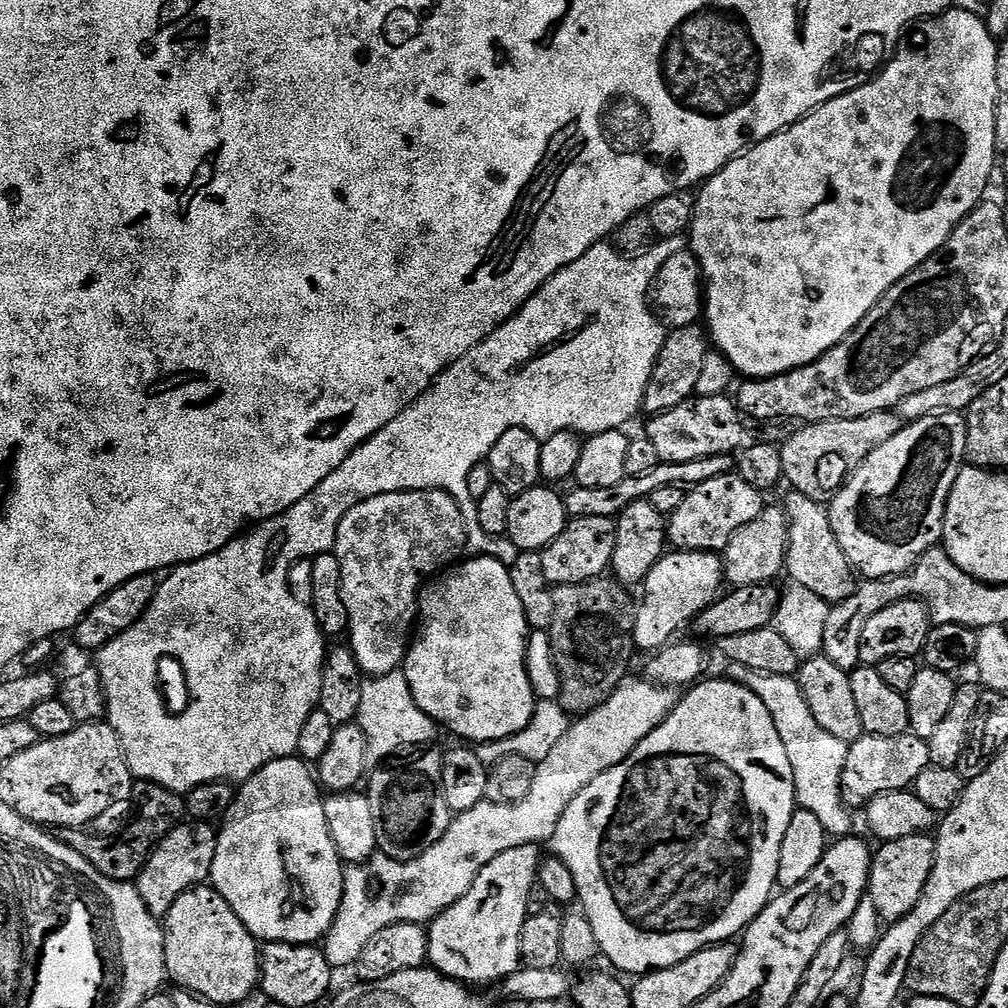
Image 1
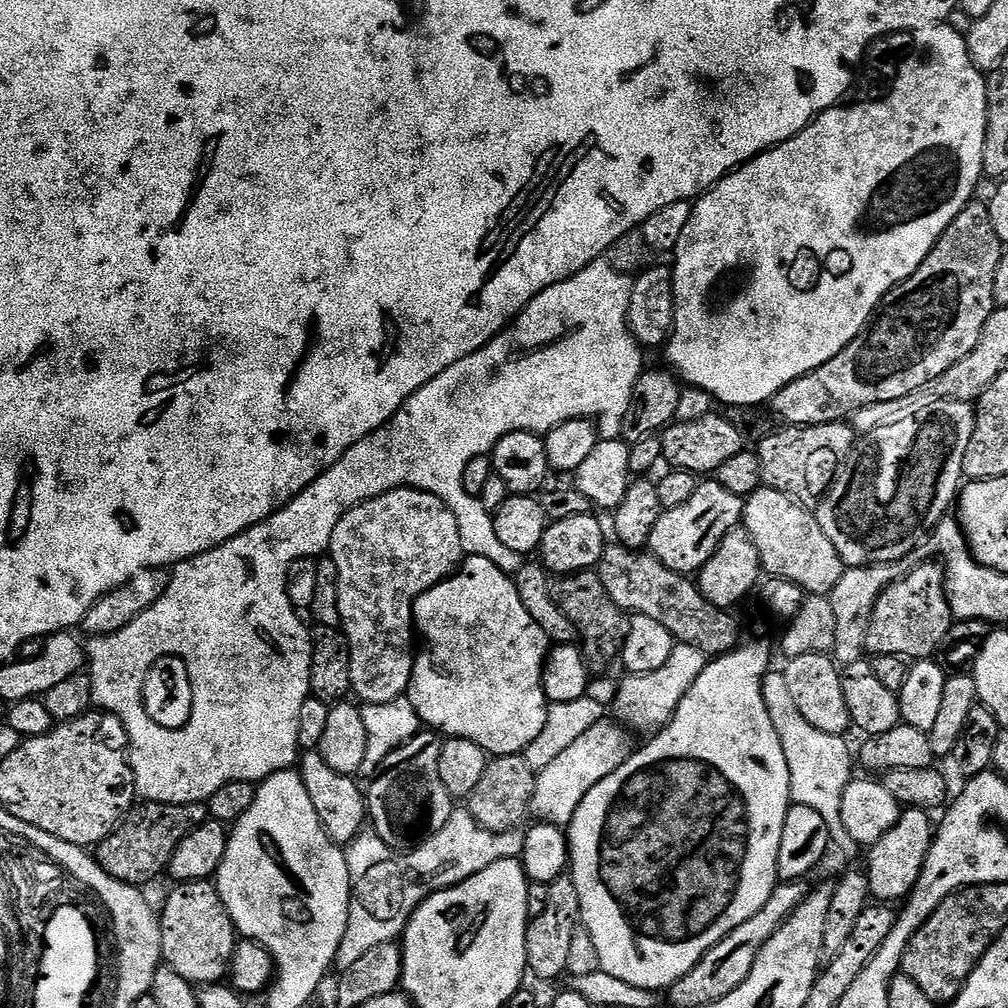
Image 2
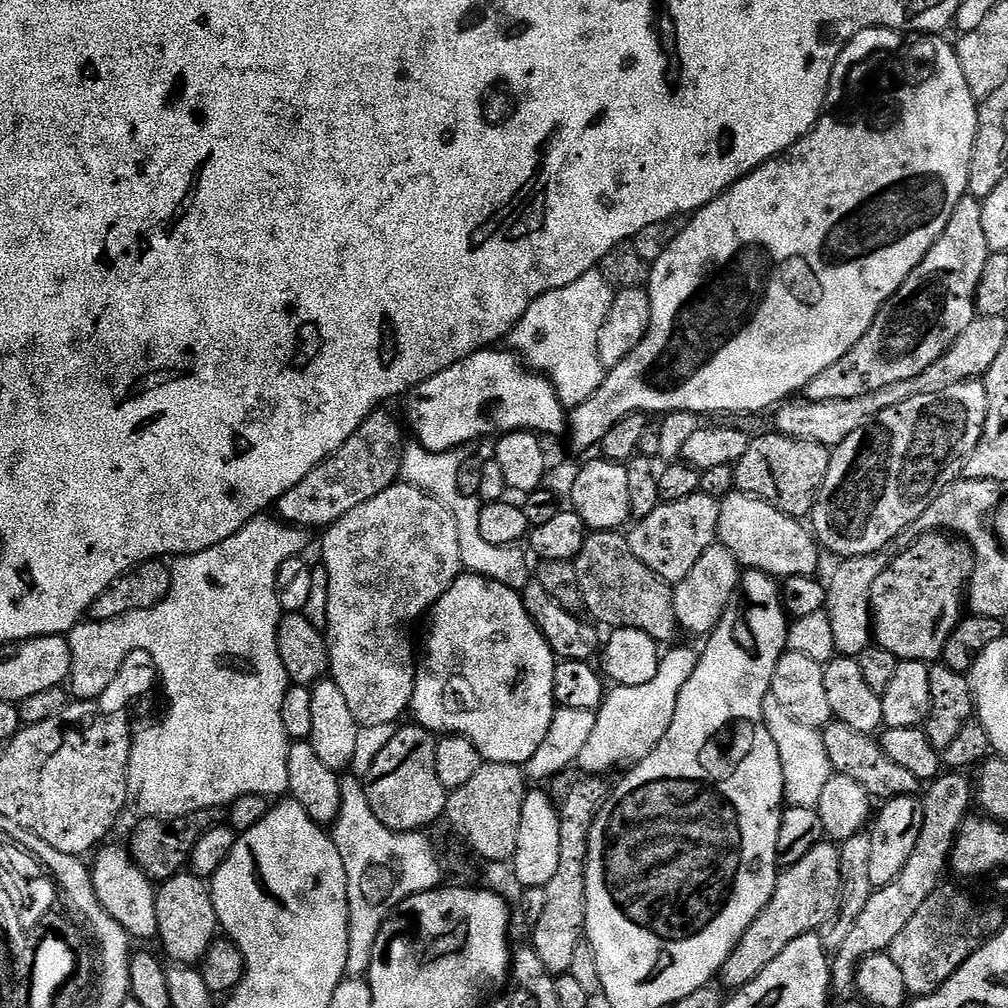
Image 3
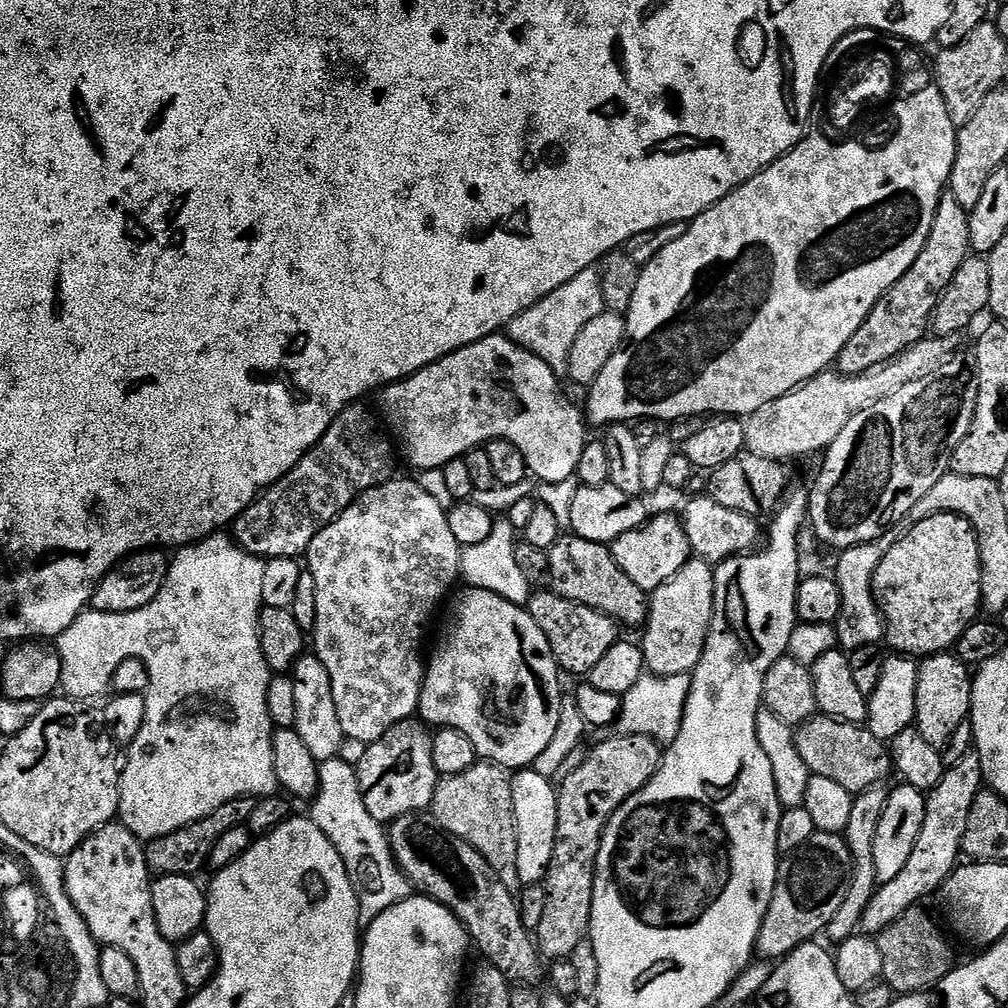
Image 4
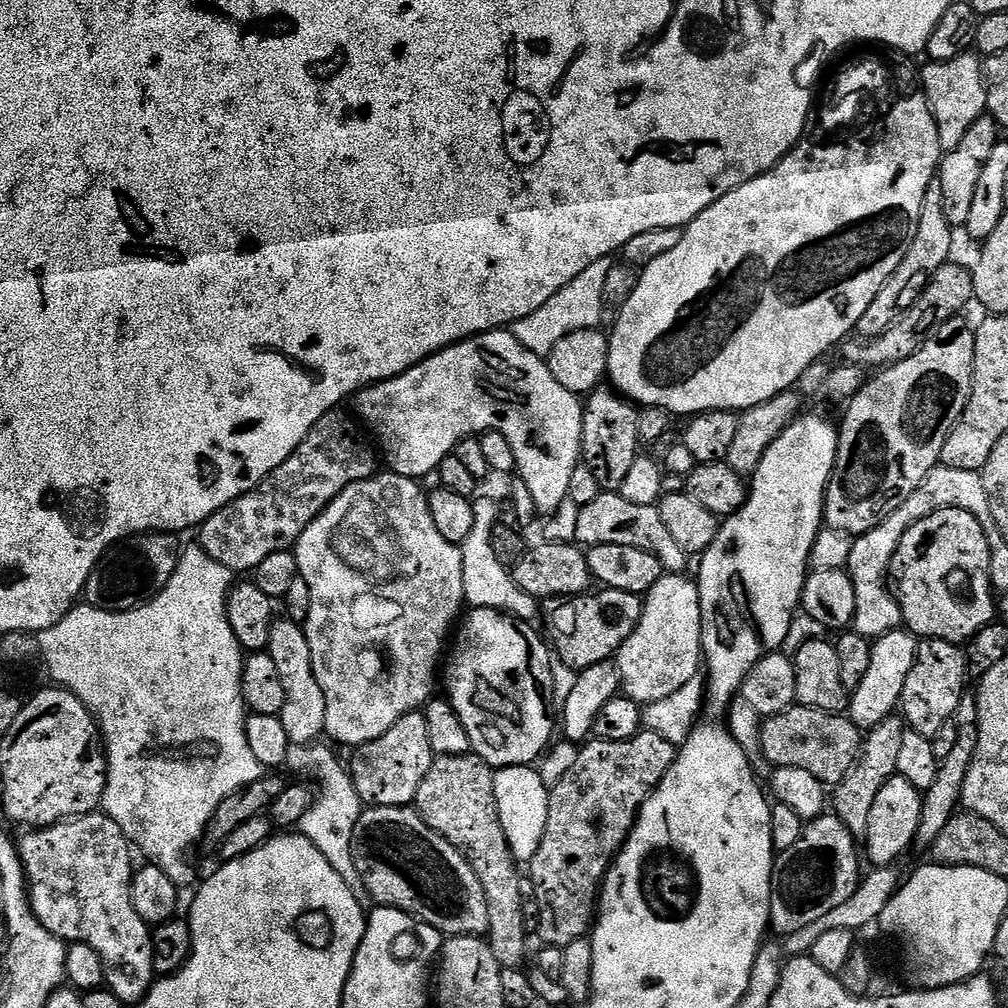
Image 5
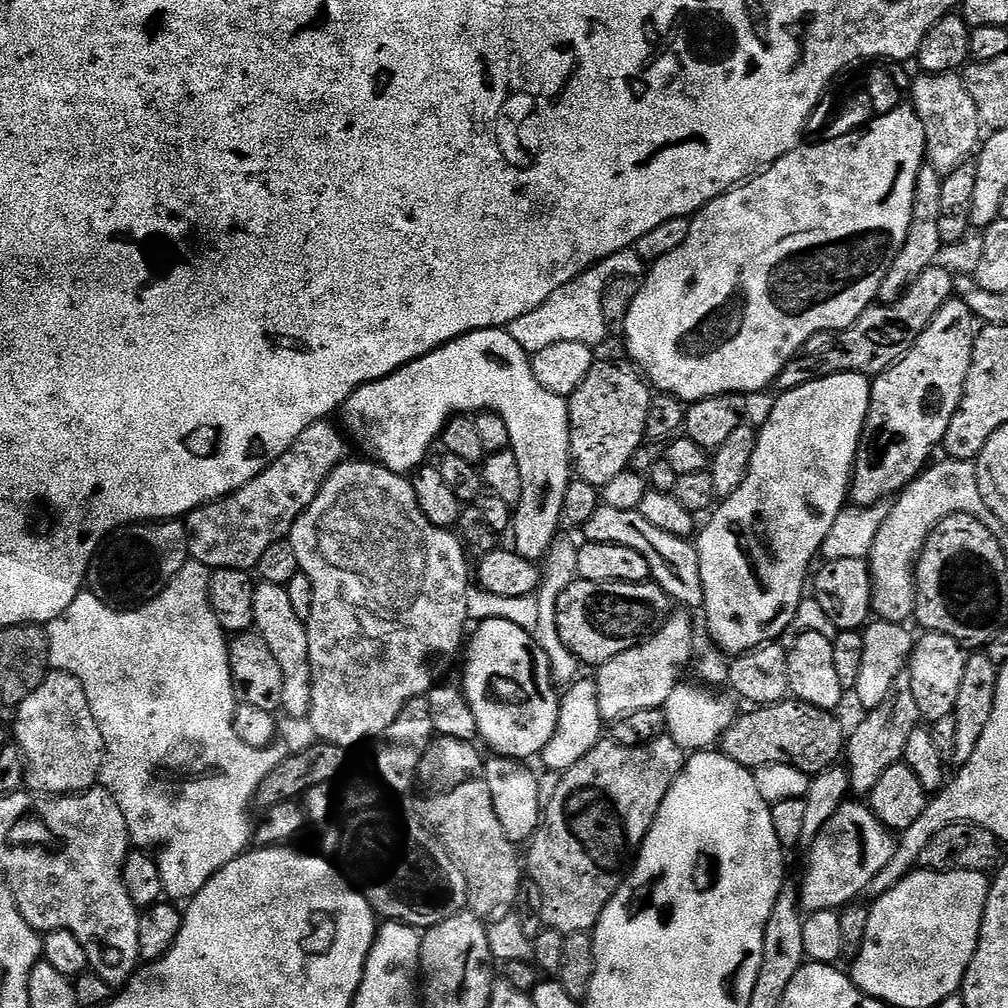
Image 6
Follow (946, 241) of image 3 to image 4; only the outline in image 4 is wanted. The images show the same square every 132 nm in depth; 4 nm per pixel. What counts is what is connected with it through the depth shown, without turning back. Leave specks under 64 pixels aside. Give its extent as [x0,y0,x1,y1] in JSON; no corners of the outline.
[835,190,972,376]

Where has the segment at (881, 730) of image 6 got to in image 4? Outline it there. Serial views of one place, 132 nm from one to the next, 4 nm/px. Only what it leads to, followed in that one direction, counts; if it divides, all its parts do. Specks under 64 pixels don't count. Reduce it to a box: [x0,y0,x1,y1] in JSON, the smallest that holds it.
[826,784,889,946]

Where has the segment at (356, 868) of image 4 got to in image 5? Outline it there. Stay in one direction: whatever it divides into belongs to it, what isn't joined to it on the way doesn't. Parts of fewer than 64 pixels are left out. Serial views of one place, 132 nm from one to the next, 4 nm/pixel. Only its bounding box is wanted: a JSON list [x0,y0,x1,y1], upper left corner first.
[290,742,362,854]

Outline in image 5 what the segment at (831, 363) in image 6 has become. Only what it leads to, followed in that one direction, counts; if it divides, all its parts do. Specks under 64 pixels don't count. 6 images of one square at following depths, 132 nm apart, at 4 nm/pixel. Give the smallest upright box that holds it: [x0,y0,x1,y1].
[843,263,975,370]

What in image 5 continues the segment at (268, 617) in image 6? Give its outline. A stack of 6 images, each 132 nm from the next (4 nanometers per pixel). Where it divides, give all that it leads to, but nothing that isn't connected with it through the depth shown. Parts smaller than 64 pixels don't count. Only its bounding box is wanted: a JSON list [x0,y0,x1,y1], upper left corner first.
[266,619,326,746]

